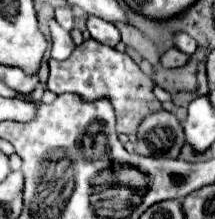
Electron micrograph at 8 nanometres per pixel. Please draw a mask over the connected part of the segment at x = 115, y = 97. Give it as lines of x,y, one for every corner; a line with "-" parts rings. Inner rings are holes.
94,38
84,40
80,46
76,46
74,52
70,54
70,58
66,58
62,62
50,58
48,64
50,64
48,90
56,92
56,94
74,92
86,100
96,100
106,94
116,110
116,130
118,132
136,134
144,116
162,110
160,100
154,96
154,86
156,86
154,80
150,76
146,76
140,70
140,66
126,52
118,52
116,48
104,46
104,44
96,42

